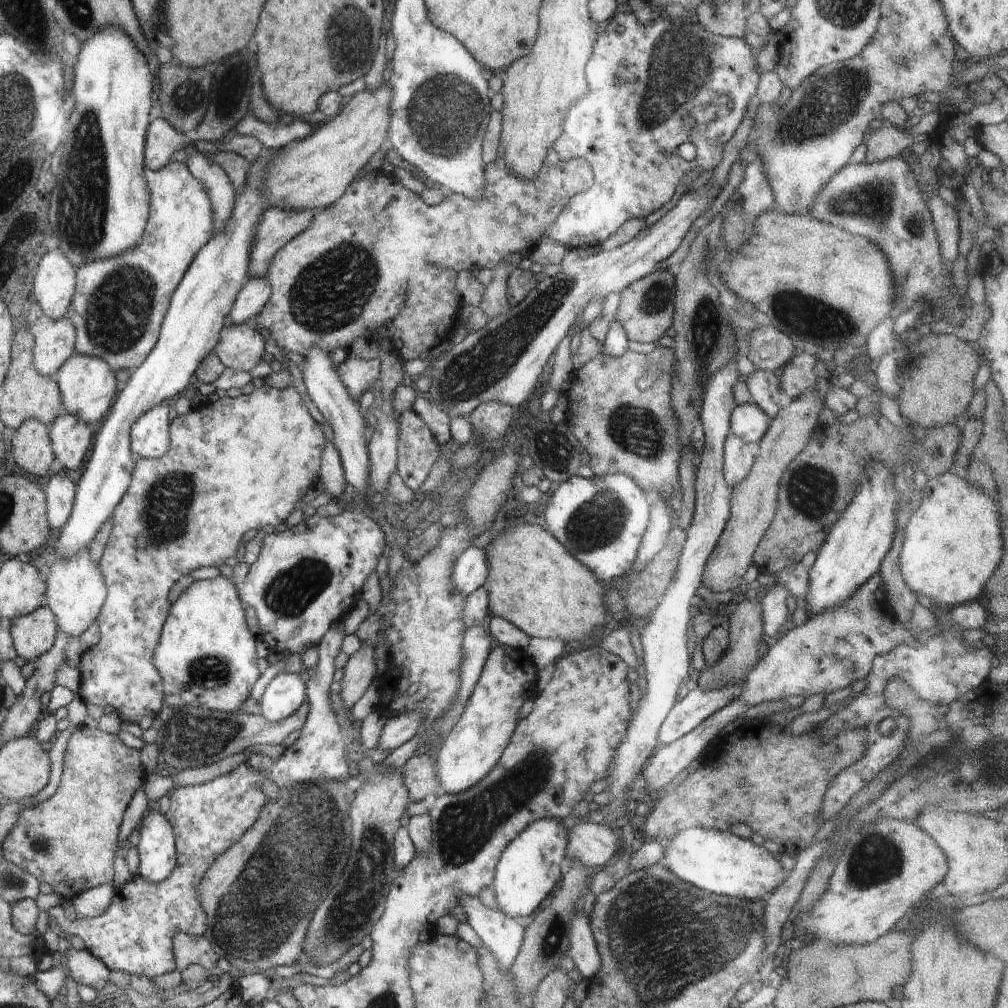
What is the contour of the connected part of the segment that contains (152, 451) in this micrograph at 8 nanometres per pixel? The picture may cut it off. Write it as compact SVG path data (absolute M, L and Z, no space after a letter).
M166 401L152 405L145 410L134 426L130 428L130 450L134 455L149 459L160 458L168 452L169 444L169 411L170 406Z

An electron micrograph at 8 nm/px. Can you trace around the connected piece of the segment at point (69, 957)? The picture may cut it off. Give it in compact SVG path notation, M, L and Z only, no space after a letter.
M71 946L62 960L64 966L68 968L70 976L78 984L87 985L100 991L110 979L112 971L88 949L76 950Z

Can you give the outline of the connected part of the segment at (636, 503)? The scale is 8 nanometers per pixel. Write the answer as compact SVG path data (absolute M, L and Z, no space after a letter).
M623 473L614 476L595 477L584 479L578 475L565 481L553 493L552 500L548 502L545 510L548 530L557 541L566 548L581 564L584 564L599 582L607 586L616 579L628 576L638 557L638 550L642 543L646 528L649 524L648 492L639 488L632 477Z

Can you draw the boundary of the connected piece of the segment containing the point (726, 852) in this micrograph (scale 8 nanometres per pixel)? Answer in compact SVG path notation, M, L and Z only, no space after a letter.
M690 827L664 842L664 846L662 864L680 880L706 892L766 902L787 877L786 870L766 848L734 836L729 830Z

